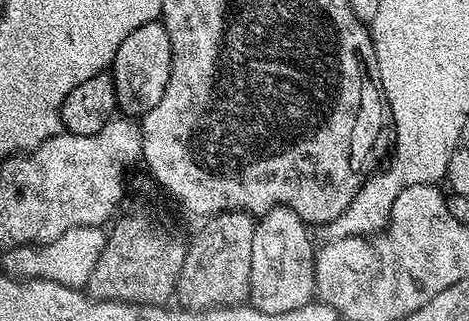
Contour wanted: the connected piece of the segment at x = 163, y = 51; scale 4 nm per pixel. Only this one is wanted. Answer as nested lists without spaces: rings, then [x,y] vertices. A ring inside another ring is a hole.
[[[161,20],[140,24],[136,32],[128,32],[124,44],[116,50],[112,63],[118,110],[126,116],[141,116],[152,112],[168,88],[172,72],[172,40],[168,40],[166,25]]]

